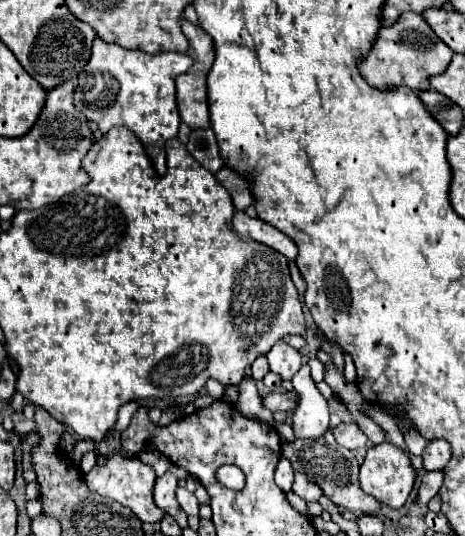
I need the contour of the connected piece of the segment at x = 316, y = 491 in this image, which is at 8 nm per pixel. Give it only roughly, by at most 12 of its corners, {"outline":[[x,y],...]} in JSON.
{"outline":[[296,472],[292,492],[306,502],[318,500],[322,490]]}

